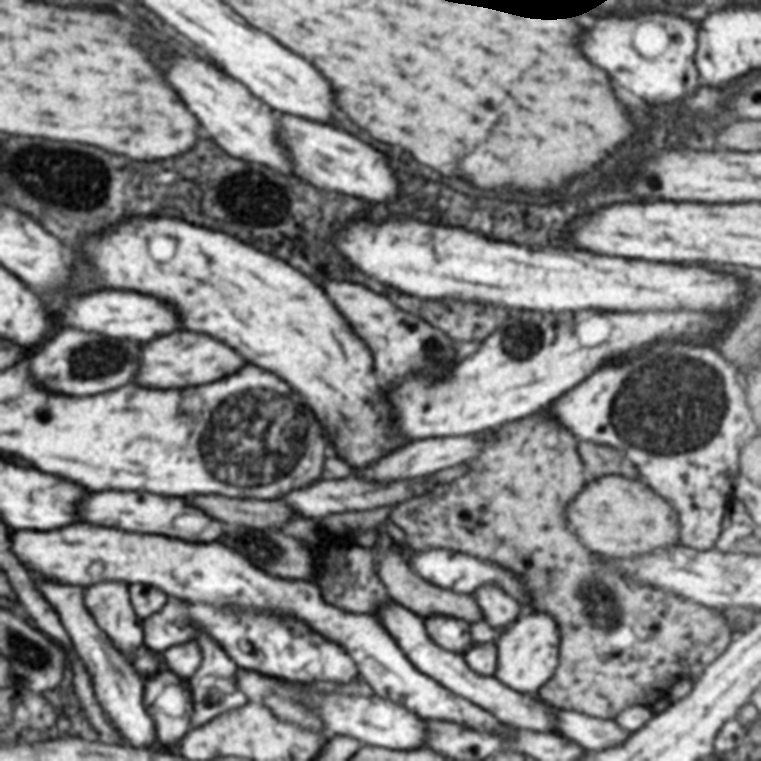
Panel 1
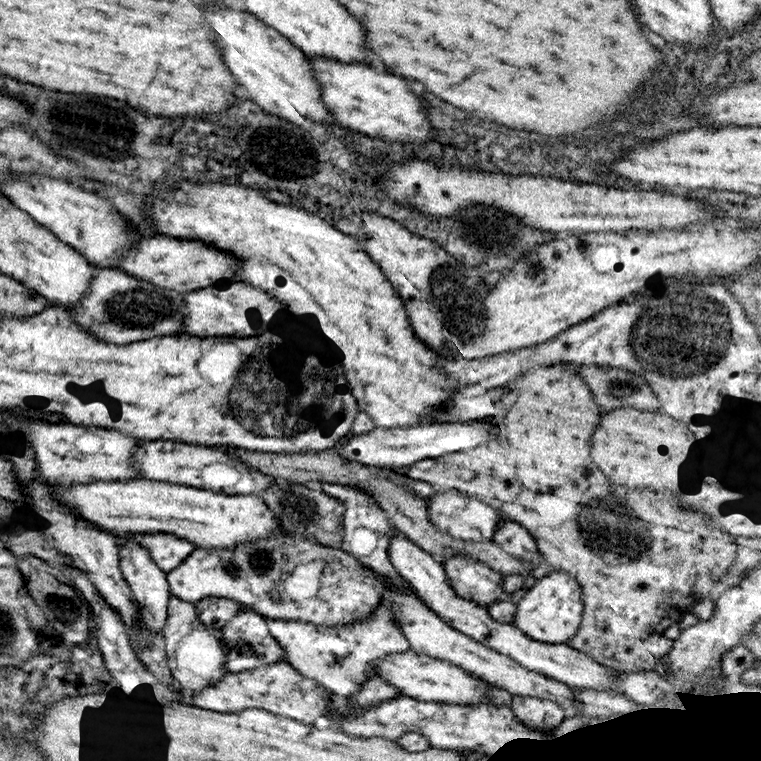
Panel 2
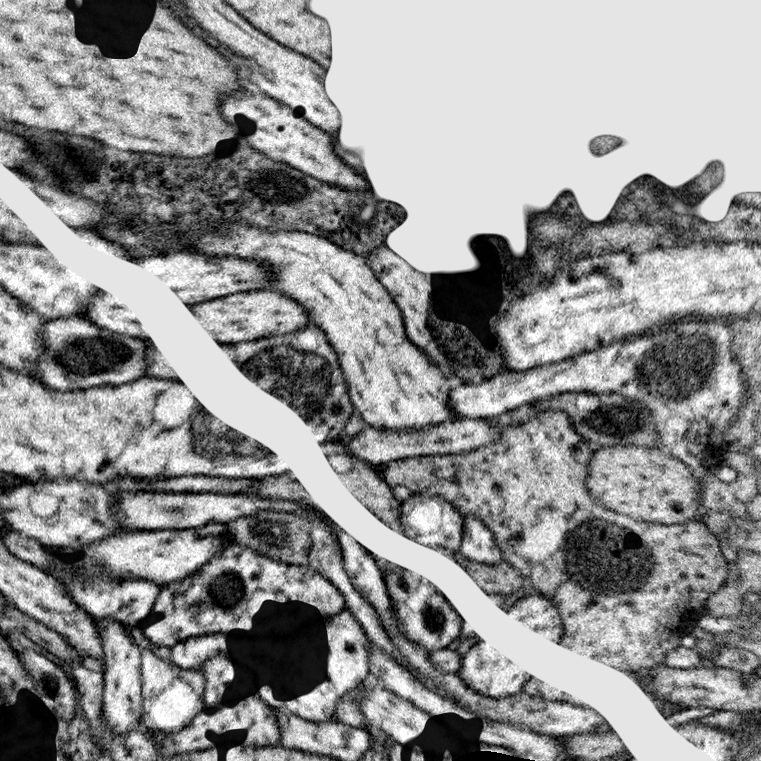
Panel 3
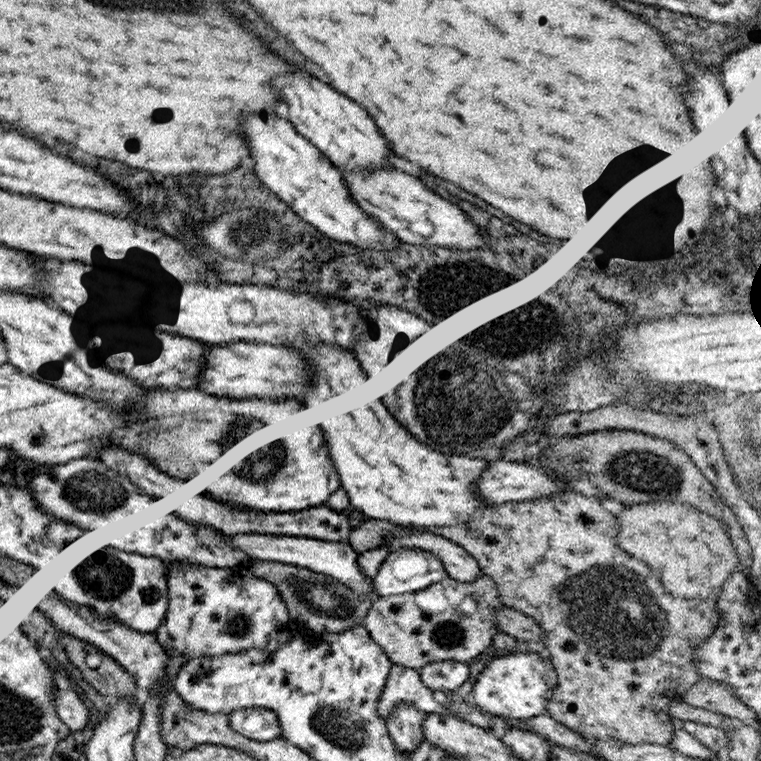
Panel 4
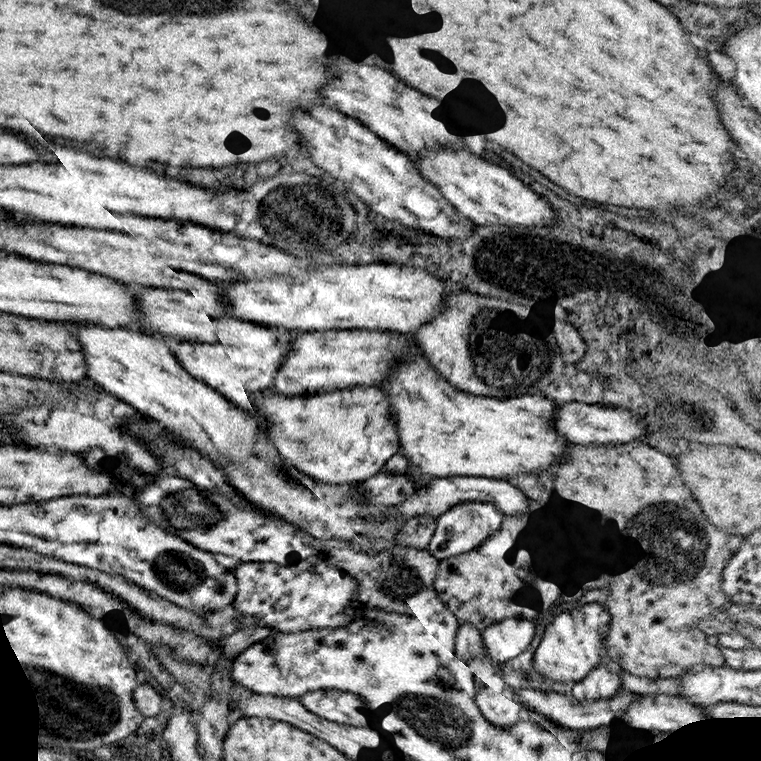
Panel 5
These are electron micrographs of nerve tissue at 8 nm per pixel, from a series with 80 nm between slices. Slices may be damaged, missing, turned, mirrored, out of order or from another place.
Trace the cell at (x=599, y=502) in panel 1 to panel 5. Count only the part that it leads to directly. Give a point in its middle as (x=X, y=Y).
(x=741, y=493)

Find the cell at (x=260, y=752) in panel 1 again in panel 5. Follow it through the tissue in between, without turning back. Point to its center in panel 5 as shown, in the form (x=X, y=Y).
(x=254, y=751)

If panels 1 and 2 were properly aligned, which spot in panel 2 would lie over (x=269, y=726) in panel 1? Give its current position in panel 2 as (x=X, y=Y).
(x=297, y=677)

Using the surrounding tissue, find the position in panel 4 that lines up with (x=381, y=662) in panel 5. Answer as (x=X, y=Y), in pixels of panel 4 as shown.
(x=305, y=675)

